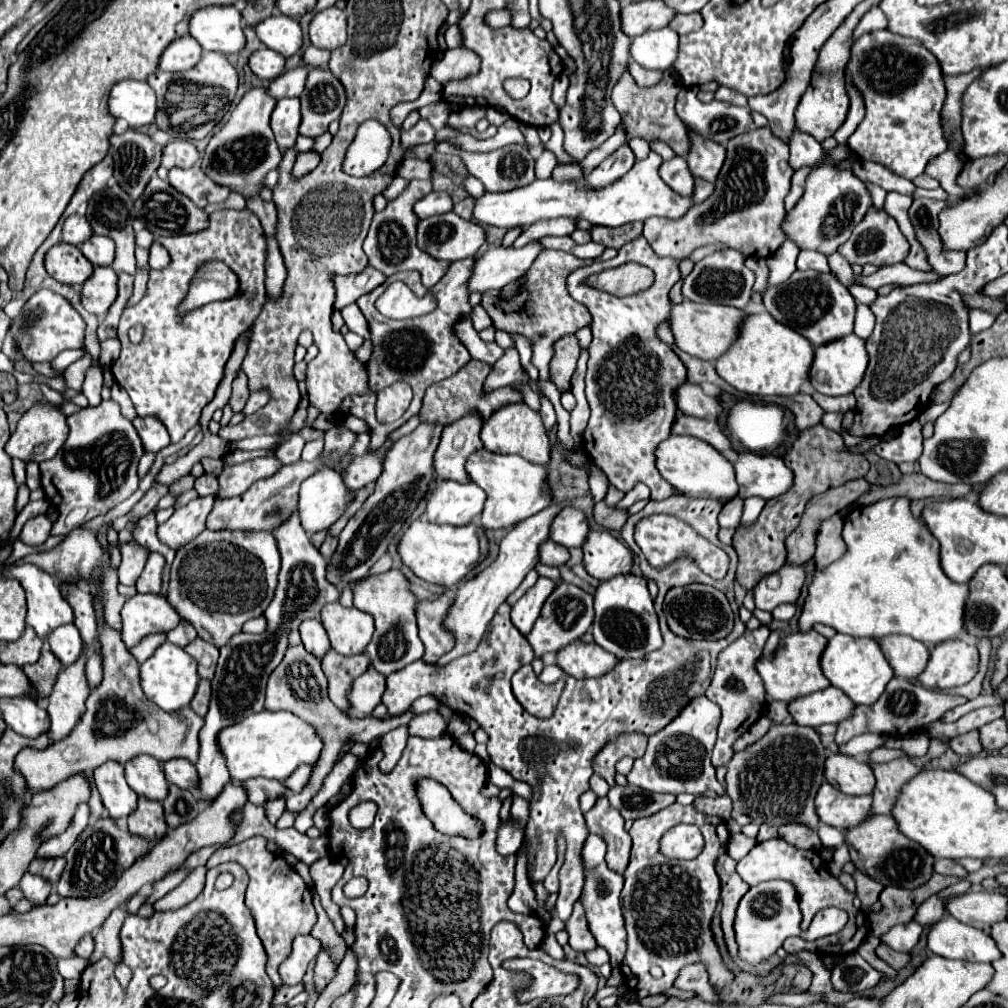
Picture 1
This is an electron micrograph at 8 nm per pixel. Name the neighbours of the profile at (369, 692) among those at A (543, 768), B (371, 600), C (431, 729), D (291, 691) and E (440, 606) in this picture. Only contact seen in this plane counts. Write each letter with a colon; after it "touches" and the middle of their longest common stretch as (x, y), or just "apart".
A: touches (384, 689)
B: touches (377, 671)
C: apart
D: touches (355, 718)
E: apart

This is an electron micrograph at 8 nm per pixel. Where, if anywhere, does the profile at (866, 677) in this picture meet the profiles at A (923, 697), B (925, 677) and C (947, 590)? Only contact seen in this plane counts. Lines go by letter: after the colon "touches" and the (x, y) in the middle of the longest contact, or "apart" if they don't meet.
A: touches (878, 698)
B: apart
C: touches (857, 636)

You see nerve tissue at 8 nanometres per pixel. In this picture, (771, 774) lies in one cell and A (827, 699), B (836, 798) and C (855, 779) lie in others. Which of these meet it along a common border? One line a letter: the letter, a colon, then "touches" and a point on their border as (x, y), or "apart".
A: touches (802, 725)
B: touches (814, 800)
C: touches (823, 766)

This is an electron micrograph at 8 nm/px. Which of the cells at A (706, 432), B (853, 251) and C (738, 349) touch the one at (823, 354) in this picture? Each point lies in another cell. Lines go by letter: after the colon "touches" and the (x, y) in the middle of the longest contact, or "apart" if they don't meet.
A: apart
B: apart
C: touches (810, 364)

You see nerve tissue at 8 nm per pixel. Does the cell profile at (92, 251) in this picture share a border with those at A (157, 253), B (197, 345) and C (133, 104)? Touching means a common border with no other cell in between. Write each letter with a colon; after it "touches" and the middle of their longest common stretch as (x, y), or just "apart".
A: apart
B: apart
C: apart

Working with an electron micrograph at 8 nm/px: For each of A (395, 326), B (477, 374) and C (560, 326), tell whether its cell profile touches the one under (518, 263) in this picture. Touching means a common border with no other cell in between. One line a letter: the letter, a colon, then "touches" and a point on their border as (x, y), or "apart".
A: touches (470, 276)
B: apart
C: touches (531, 265)

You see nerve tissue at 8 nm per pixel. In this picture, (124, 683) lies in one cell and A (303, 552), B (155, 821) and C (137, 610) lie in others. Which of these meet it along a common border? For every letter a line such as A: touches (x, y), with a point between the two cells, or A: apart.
A: touches (199, 740)
B: apart
C: touches (123, 641)

